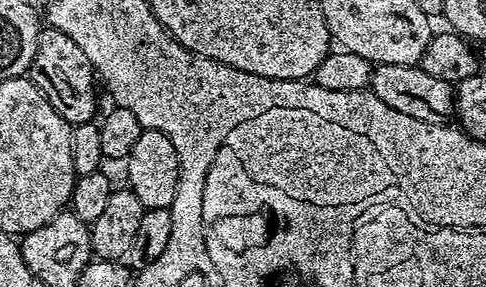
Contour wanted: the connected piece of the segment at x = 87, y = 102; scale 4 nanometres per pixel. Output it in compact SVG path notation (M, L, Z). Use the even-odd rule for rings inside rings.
M50 27L39 30L36 51L31 60L29 79L49 99L49 107L61 115L68 125L74 127L86 121L95 121L97 112L95 108L99 105L99 97L95 94L97 89L97 78L95 69L89 63L85 51L65 35L65 31L57 31Z

